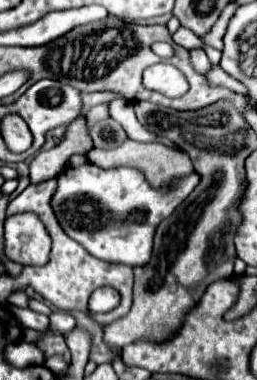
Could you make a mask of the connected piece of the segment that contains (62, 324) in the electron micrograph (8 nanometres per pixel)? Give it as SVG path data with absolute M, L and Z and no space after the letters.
M55 312L55 314L51 314L51 326L57 332L73 330L75 328L75 318L69 312Z

